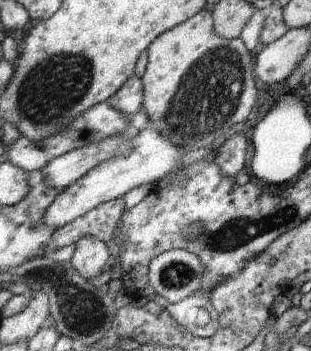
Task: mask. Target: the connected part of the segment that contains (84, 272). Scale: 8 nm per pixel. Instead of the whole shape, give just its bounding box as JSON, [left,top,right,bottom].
[71,236,114,279]

